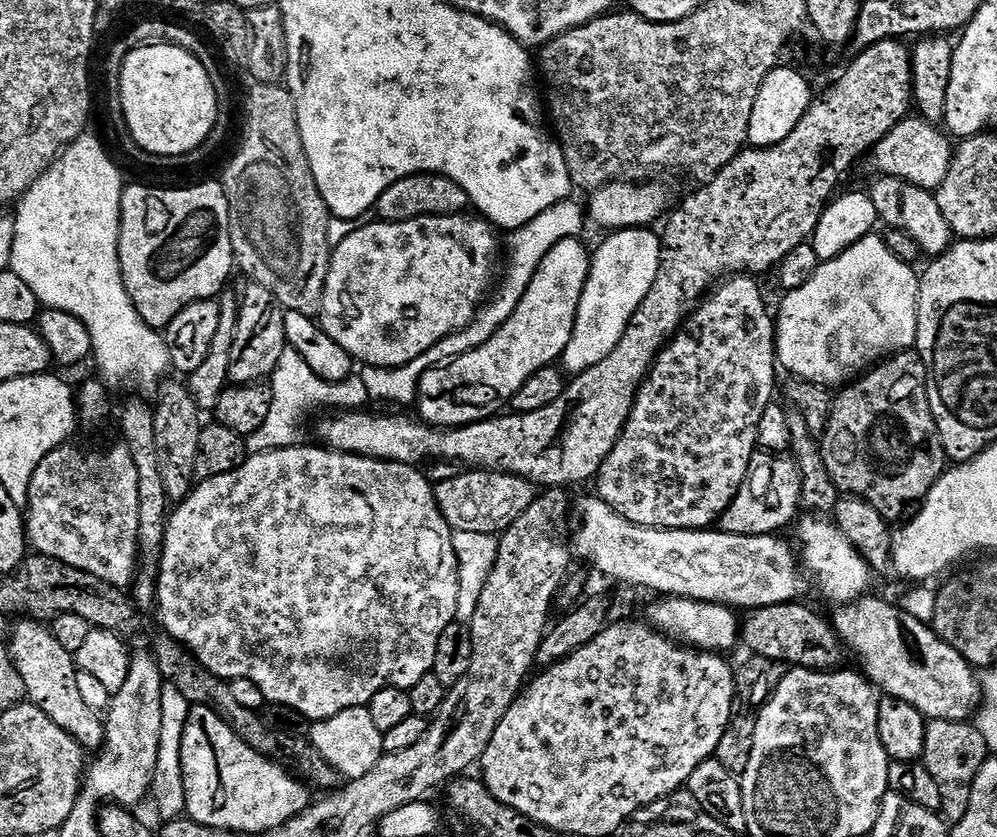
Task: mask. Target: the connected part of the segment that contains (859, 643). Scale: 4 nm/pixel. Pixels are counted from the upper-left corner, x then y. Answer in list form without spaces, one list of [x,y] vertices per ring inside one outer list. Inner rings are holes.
[[[861,598],[851,604],[837,607],[836,613],[830,616],[830,623],[843,640],[845,649],[860,659],[859,667],[868,683],[879,689],[884,696],[902,698],[902,702],[910,702],[910,706],[914,706],[914,710],[918,710],[928,720],[971,721],[980,706],[977,669],[968,664],[958,650],[954,650],[953,646],[947,645],[942,638],[936,636],[927,623],[901,612],[895,603],[887,604],[884,600],[868,599]]]

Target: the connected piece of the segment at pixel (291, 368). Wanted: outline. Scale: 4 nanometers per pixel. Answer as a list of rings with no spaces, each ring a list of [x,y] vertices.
[[[286,347],[278,360],[278,366],[270,377],[272,393],[270,413],[262,426],[245,439],[249,455],[270,451],[270,449],[291,448],[299,445],[300,425],[309,412],[328,407],[328,410],[359,411],[371,401],[366,384],[358,374],[353,374],[341,383],[328,383],[318,378],[314,370],[303,361],[293,348]]]

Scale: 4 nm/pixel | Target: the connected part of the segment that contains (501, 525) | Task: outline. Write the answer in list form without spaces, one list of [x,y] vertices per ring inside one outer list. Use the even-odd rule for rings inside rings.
[[[462,470],[456,478],[435,485],[436,501],[442,518],[446,518],[448,527],[453,533],[466,531],[473,534],[484,534],[499,537],[535,502],[538,495],[537,485],[520,476],[511,476],[509,472],[489,472],[487,470]]]

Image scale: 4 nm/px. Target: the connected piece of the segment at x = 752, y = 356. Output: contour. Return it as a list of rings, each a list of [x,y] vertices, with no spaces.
[[[741,274],[728,279],[725,279],[723,283],[719,285],[697,307],[696,311],[692,313],[684,322],[684,327],[672,337],[672,340],[666,347],[664,347],[663,352],[660,353],[656,358],[655,364],[652,365],[652,371],[648,373],[648,376],[644,380],[644,385],[640,388],[640,393],[636,396],[636,401],[634,402],[634,410],[630,414],[630,418],[626,422],[626,426],[622,430],[622,434],[618,438],[618,442],[614,446],[614,450],[606,458],[606,462],[602,467],[600,467],[600,473],[594,478],[594,485],[596,484],[595,491],[598,493],[601,500],[605,500],[608,505],[612,507],[618,514],[622,514],[622,518],[626,518],[630,522],[634,522],[638,526],[646,526],[647,528],[694,528],[697,530],[708,530],[713,527],[719,521],[721,514],[727,510],[730,506],[730,502],[734,502],[734,498],[738,494],[738,490],[742,486],[742,482],[748,476],[748,467],[752,461],[752,455],[758,451],[758,445],[756,442],[756,435],[758,434],[758,422],[762,422],[762,410],[766,410],[766,406],[773,403],[774,397],[772,396],[775,392],[778,392],[778,384],[776,388],[776,372],[778,373],[778,361],[776,359],[776,326],[774,323],[773,313],[768,313],[768,304],[764,301],[764,296],[760,293],[760,288],[755,284],[753,277],[748,274]]]

